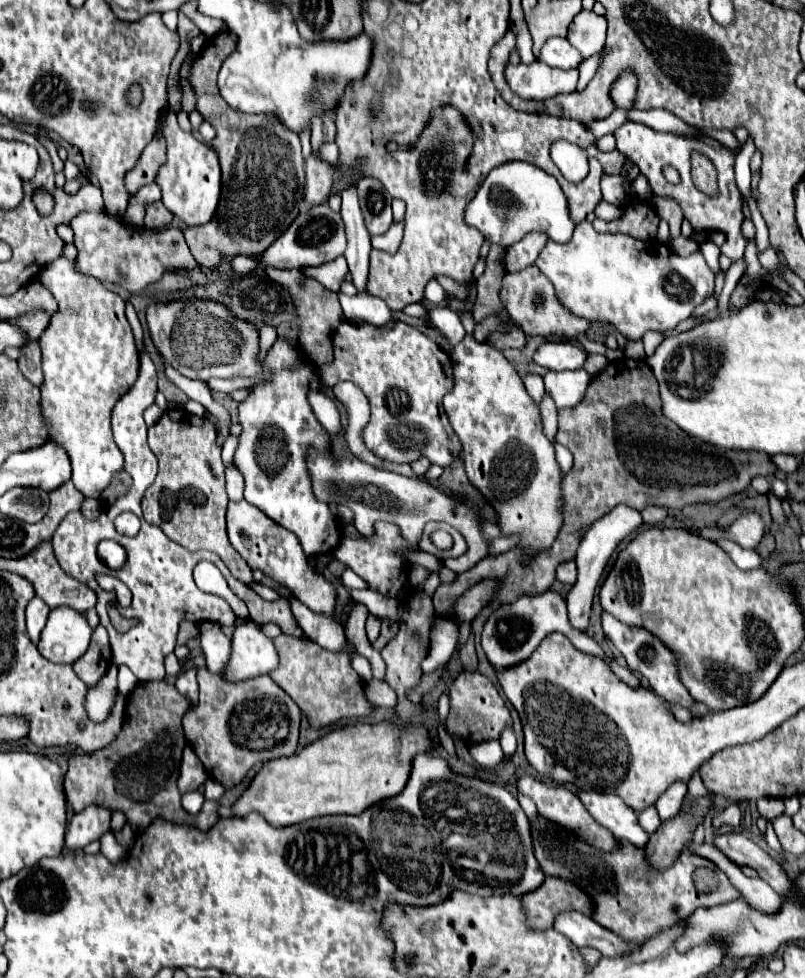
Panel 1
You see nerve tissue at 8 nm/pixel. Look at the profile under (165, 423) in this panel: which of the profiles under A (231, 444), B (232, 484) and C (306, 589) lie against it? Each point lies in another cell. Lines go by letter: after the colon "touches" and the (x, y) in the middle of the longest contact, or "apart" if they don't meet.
A: touches (221, 458)
B: touches (224, 484)
C: touches (231, 543)

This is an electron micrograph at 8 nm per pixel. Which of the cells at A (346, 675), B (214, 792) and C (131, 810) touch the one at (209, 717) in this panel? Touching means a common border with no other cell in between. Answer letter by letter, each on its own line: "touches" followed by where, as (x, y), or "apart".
A: touches (284, 693)
B: touches (218, 782)
C: touches (182, 725)

